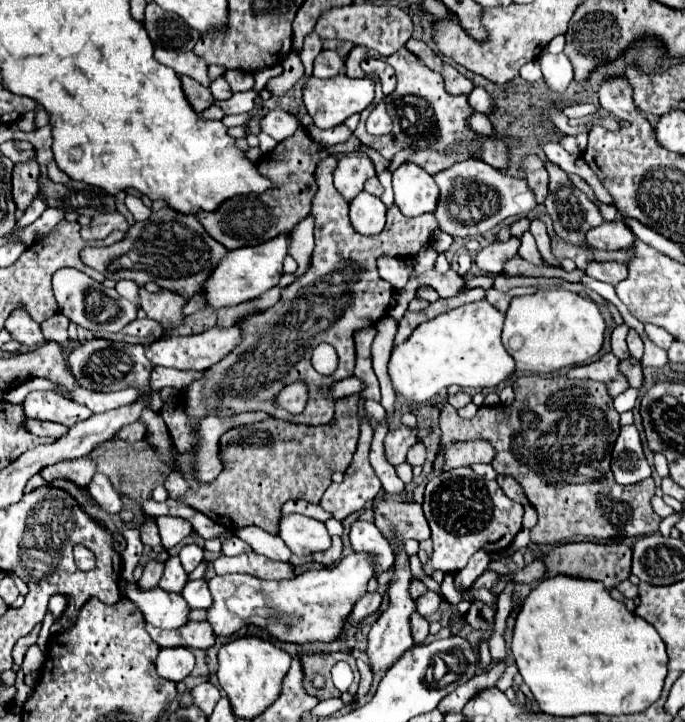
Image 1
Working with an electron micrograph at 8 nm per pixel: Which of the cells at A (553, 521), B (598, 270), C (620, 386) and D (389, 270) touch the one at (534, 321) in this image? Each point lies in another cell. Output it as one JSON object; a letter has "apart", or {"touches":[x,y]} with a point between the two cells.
{"A":{"touches":[537,374]},"B":"apart","C":{"touches":[576,364]},"D":"apart"}

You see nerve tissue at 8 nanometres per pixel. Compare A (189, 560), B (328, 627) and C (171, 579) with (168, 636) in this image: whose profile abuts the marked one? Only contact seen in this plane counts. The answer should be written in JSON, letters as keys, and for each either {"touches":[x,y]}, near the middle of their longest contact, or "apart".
{"A":"apart","B":{"touches":[211,628]},"C":"apart"}

